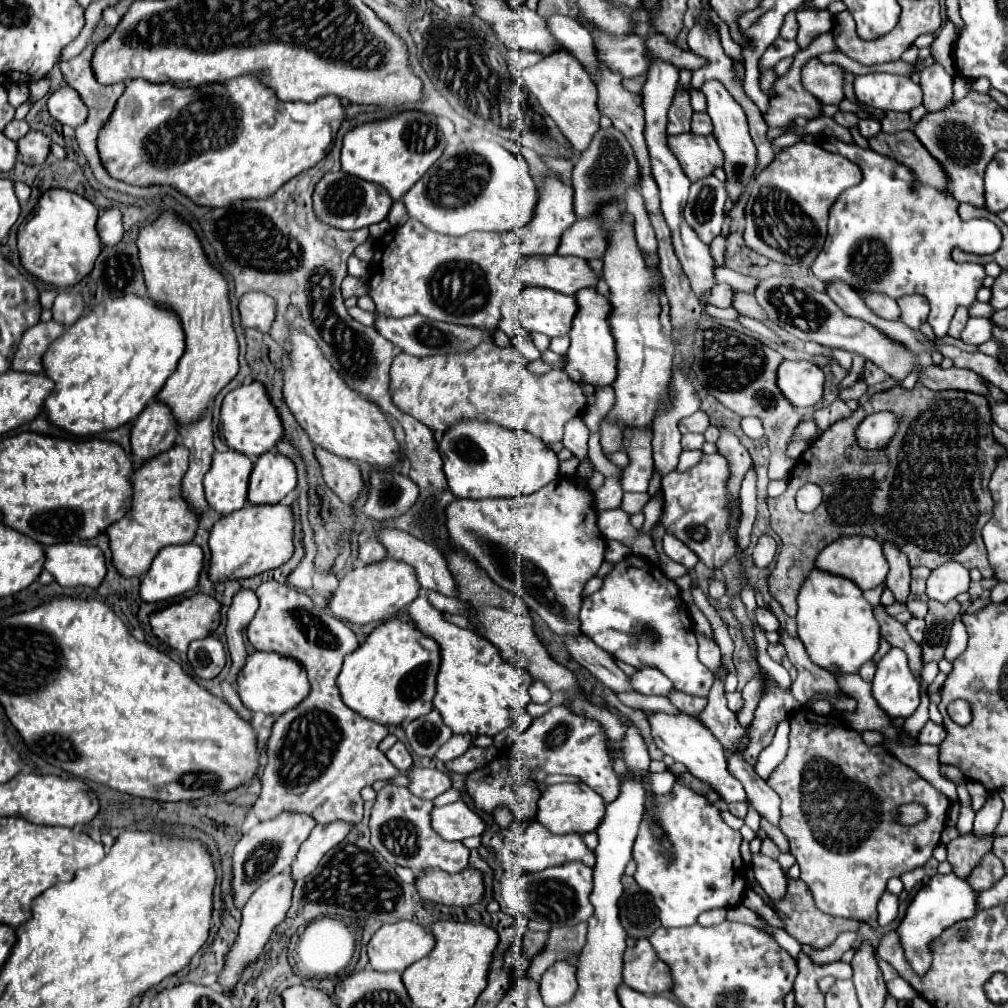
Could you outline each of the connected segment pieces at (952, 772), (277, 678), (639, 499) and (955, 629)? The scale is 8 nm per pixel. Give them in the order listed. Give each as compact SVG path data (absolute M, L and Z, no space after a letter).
M941 765L941 775L947 777L949 781L953 781L955 785L963 785L963 783L967 783L965 775L961 775L961 771L957 771L957 767L945 767L945 765Z
M253 653L249 655L241 675L237 679L237 691L243 705L251 711L261 711L265 715L283 715L285 711L297 707L309 695L309 681L305 669L289 657L279 653Z
M625 493L625 495L623 495L623 505L621 505L621 509L623 509L625 513L629 513L629 515L641 513L647 501L649 501L649 495L647 495L647 493L641 493L641 495L637 495L637 493Z
M955 619L953 627L951 627L951 639L949 639L949 645L947 645L947 651L945 651L945 659L955 661L957 655L961 655L961 651L965 651L965 647L967 647L965 625L961 623L961 619Z

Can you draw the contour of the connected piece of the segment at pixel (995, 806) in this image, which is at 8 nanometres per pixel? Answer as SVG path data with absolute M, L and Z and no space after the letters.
M991 793L987 803L983 805L983 809L977 811L977 815L975 815L973 835L979 839L989 837L995 831L999 819L1001 819L1001 813L1003 813L1003 801L1001 801L999 793Z

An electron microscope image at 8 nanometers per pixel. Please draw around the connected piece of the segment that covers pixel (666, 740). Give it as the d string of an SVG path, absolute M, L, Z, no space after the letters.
M649 713L647 719L651 725L651 737L665 755L673 757L677 763L683 763L689 769L689 773L693 773L697 779L701 779L707 785L711 785L713 789L717 789L717 793L721 795L723 801L731 803L731 801L747 799L741 783L737 779L733 779L733 775L729 775L727 759L723 755L723 745L713 737L713 733L697 717L687 715L687 713L677 713L677 715Z

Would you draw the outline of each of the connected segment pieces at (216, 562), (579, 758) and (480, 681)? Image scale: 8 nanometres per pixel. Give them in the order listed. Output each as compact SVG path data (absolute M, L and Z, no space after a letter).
M247 503L241 511L233 511L221 517L209 533L209 571L207 577L213 583L227 579L247 579L281 567L293 555L293 513L287 505L253 507Z
M563 705L551 707L545 715L533 719L531 727L525 733L521 733L519 739L513 743L513 747L507 751L507 757L499 755L485 767L465 775L467 795L471 797L477 809L489 815L493 815L497 807L507 807L511 809L517 821L535 819L539 791L545 785L545 777L555 773L579 777L593 791L597 791L605 799L605 803L611 803L619 795L619 779L613 771L613 759L605 731L597 721L579 717L569 709L565 709Z
M419 595L407 609L411 621L429 637L441 645L441 669L437 675L437 693L433 705L441 713L445 725L451 727L455 735L497 735L507 729L517 715L521 715L531 703L529 687L533 683L531 675L513 667L497 655L495 647L473 635L469 629L461 629L443 619L441 611L429 605L425 595Z

